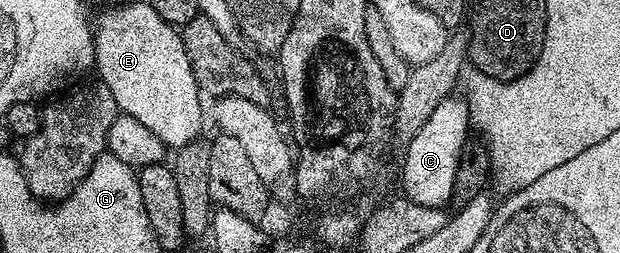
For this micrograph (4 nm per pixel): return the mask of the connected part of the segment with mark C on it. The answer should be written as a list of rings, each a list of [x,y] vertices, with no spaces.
[[[451,97],[432,109],[432,117],[428,117],[428,121],[424,121],[424,125],[420,125],[418,132],[405,144],[401,191],[405,198],[416,201],[416,205],[440,208],[445,208],[453,200],[456,165],[460,161],[462,147],[468,141],[466,130],[469,132],[471,127],[470,109],[465,98]]]

